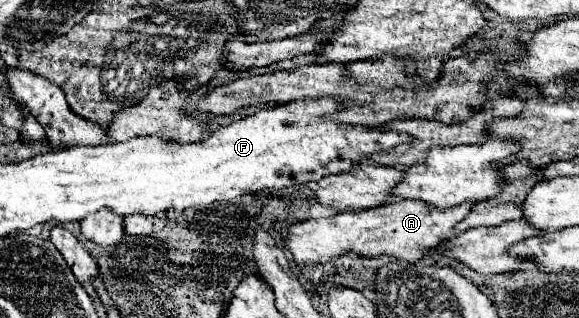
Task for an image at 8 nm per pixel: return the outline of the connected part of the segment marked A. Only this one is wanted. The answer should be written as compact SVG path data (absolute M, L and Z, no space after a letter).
M403 199L397 203L389 201L381 207L373 207L365 211L347 211L329 219L299 221L289 227L285 245L287 249L291 249L299 265L317 263L317 261L323 263L345 251L355 251L363 257L393 255L409 263L415 263L429 253L429 247L439 247L445 239L455 237L453 235L455 225L469 215L469 209L473 209L473 205L477 203L465 201L457 207L437 211L437 207L429 207L427 203L421 203L421 199Z

